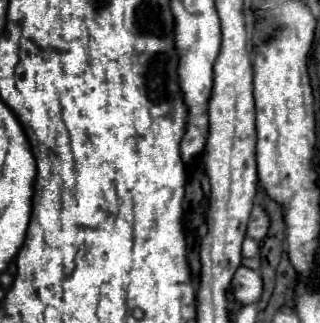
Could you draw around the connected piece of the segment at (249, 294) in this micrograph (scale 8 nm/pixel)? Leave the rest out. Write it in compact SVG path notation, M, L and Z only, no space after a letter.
M240 266L232 280L232 290L236 298L236 306L246 306L258 302L262 296L262 276L250 268Z

